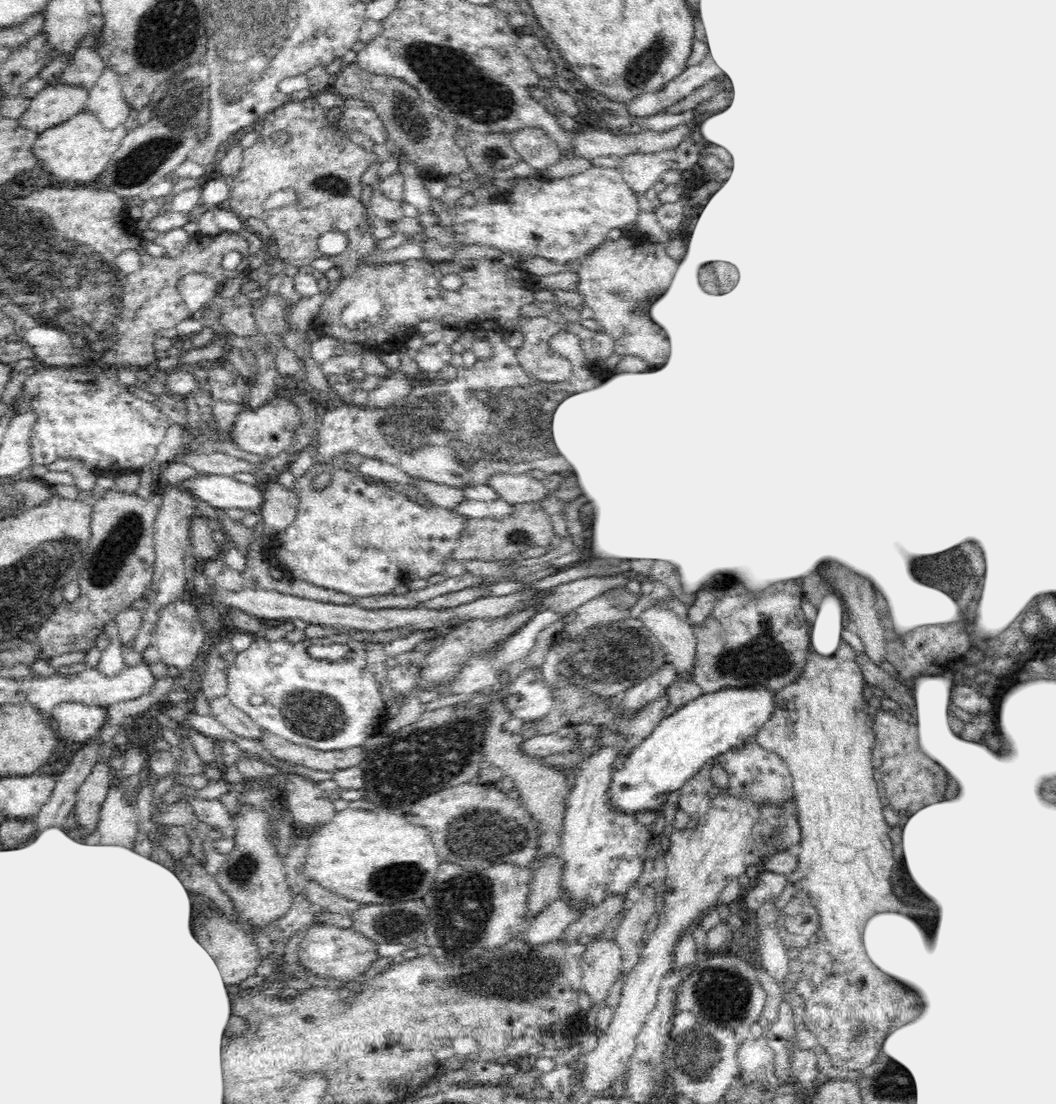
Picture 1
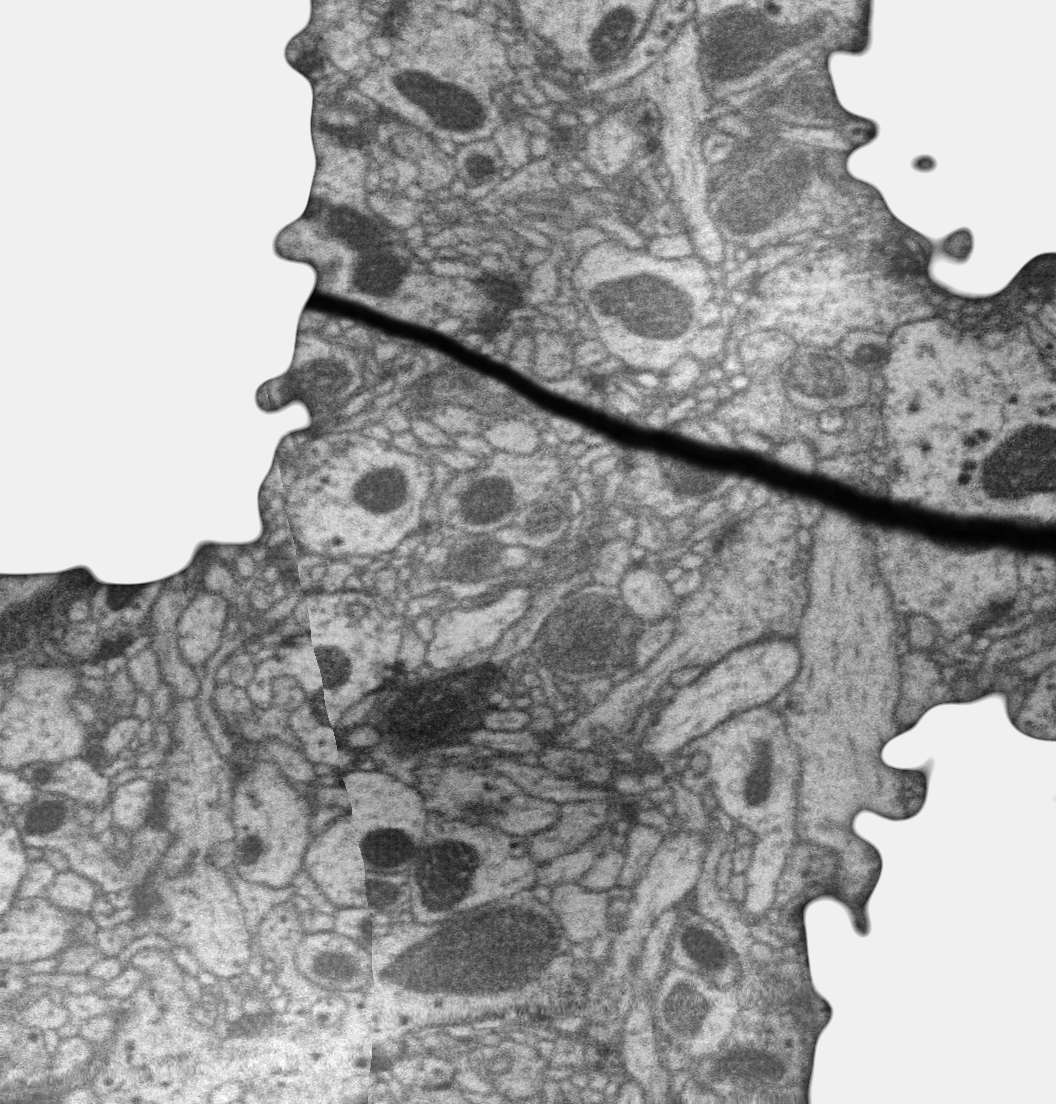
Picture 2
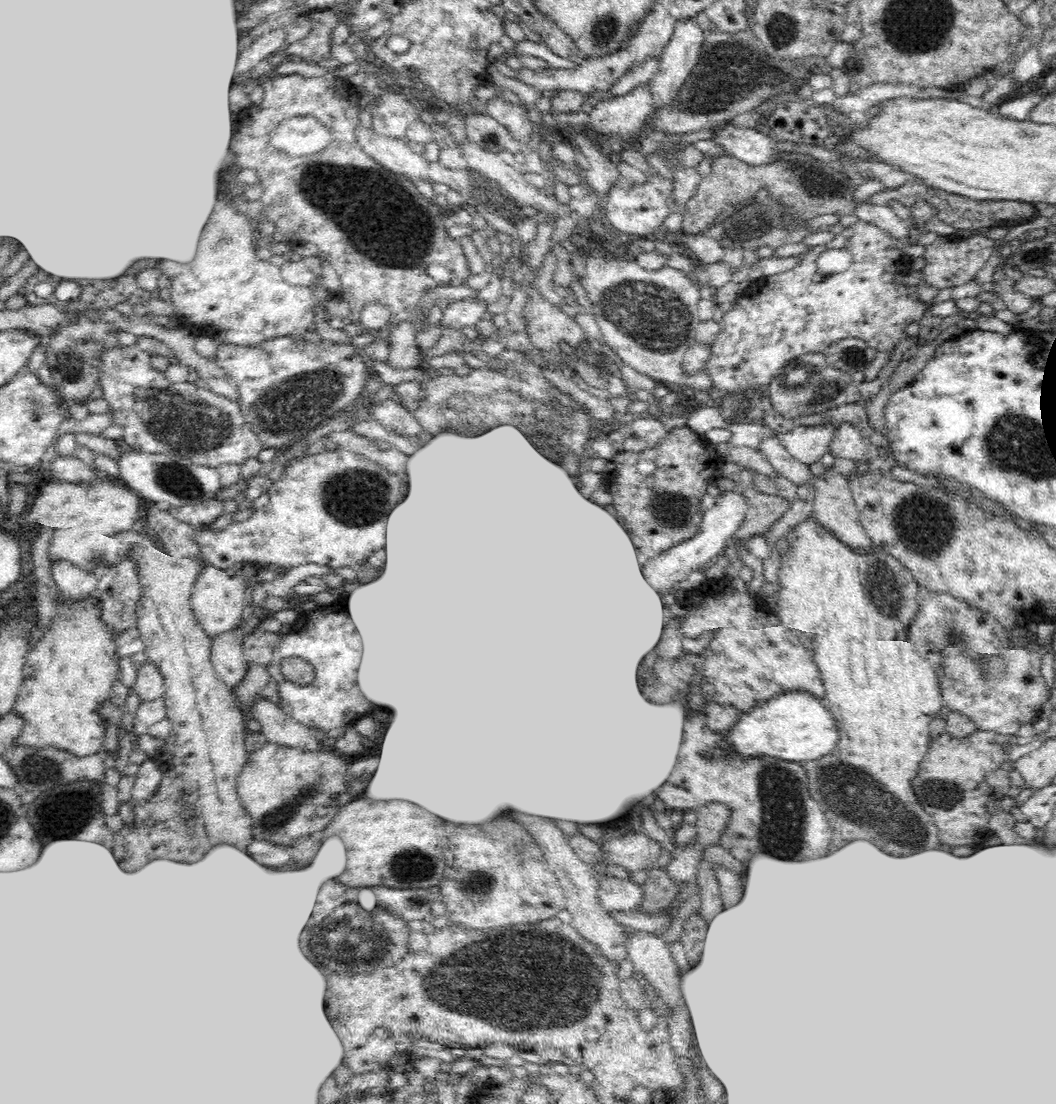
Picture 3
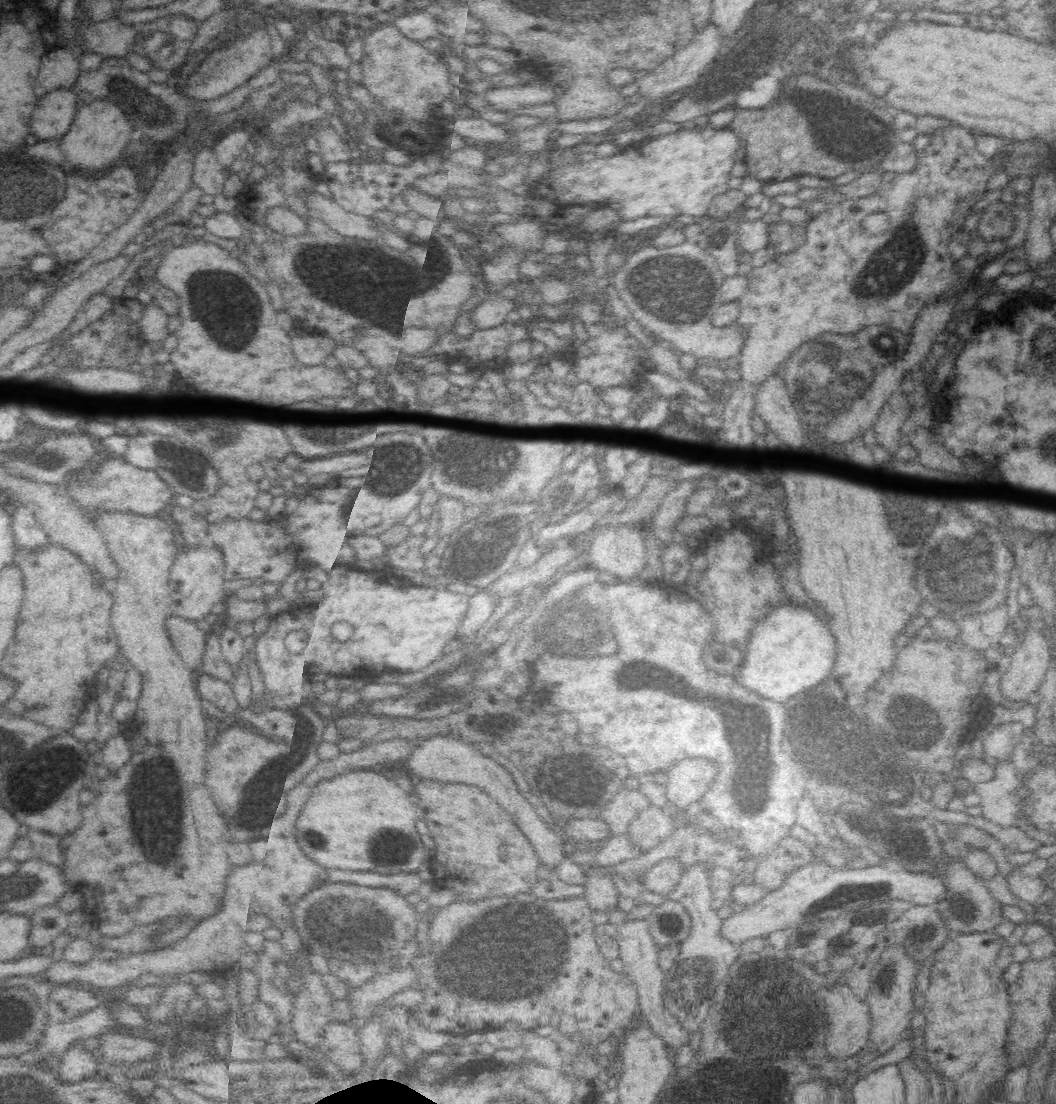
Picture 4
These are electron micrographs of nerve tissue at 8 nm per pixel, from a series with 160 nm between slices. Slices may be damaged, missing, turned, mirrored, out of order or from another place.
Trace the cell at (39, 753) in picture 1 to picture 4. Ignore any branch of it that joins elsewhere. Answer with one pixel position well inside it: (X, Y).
(64, 634)

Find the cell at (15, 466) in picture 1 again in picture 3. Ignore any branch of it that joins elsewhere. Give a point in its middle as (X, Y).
(24, 415)

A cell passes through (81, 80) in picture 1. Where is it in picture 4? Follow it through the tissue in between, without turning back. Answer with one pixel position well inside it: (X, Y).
(59, 69)

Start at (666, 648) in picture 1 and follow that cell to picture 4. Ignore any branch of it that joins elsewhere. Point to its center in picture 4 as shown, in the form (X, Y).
(623, 551)

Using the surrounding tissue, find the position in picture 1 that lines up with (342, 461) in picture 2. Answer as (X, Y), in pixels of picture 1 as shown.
(321, 498)

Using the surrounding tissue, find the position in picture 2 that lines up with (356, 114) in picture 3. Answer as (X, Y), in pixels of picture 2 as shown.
(350, 152)

